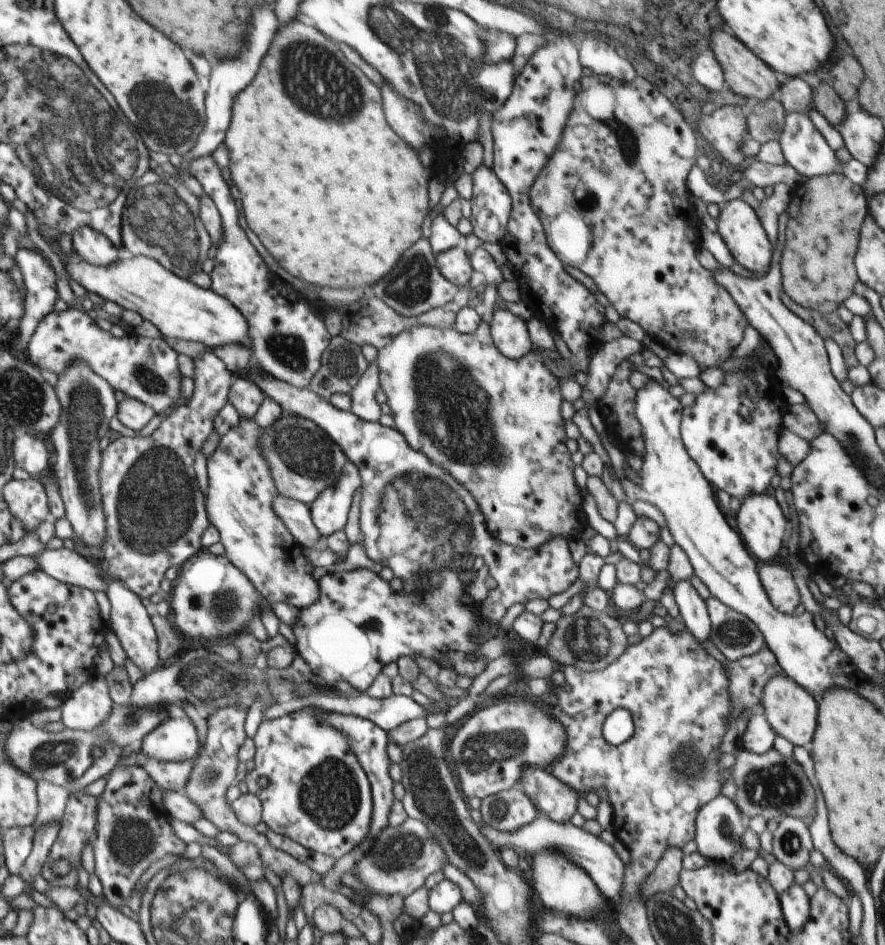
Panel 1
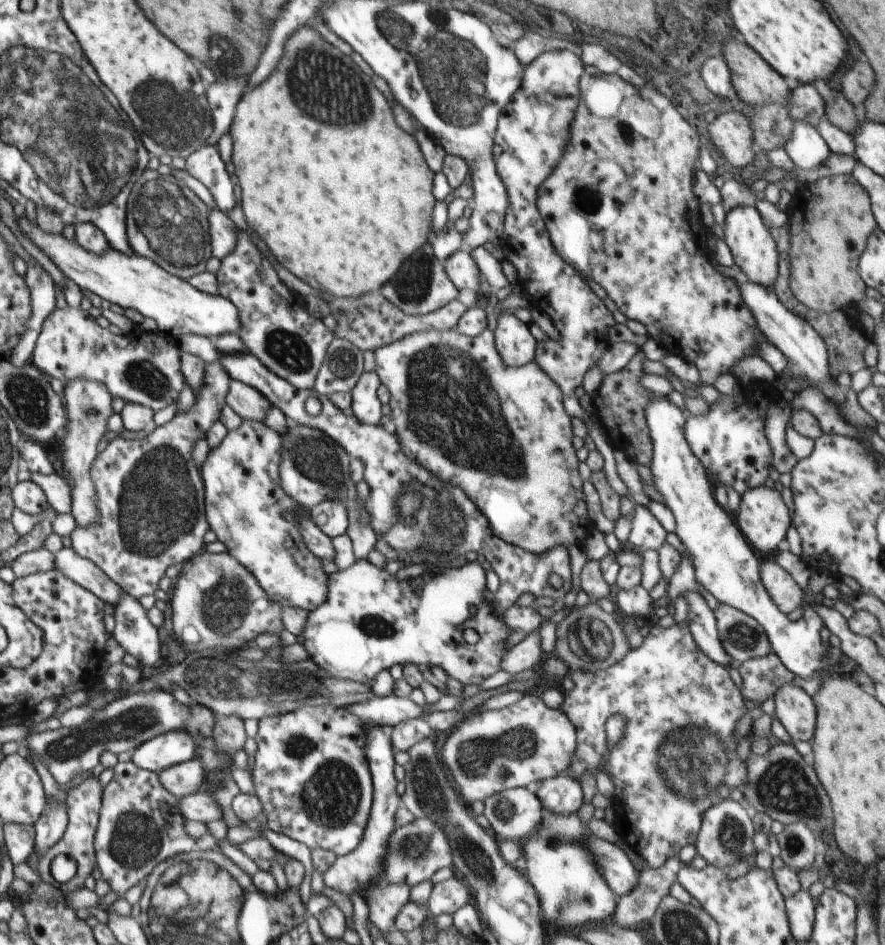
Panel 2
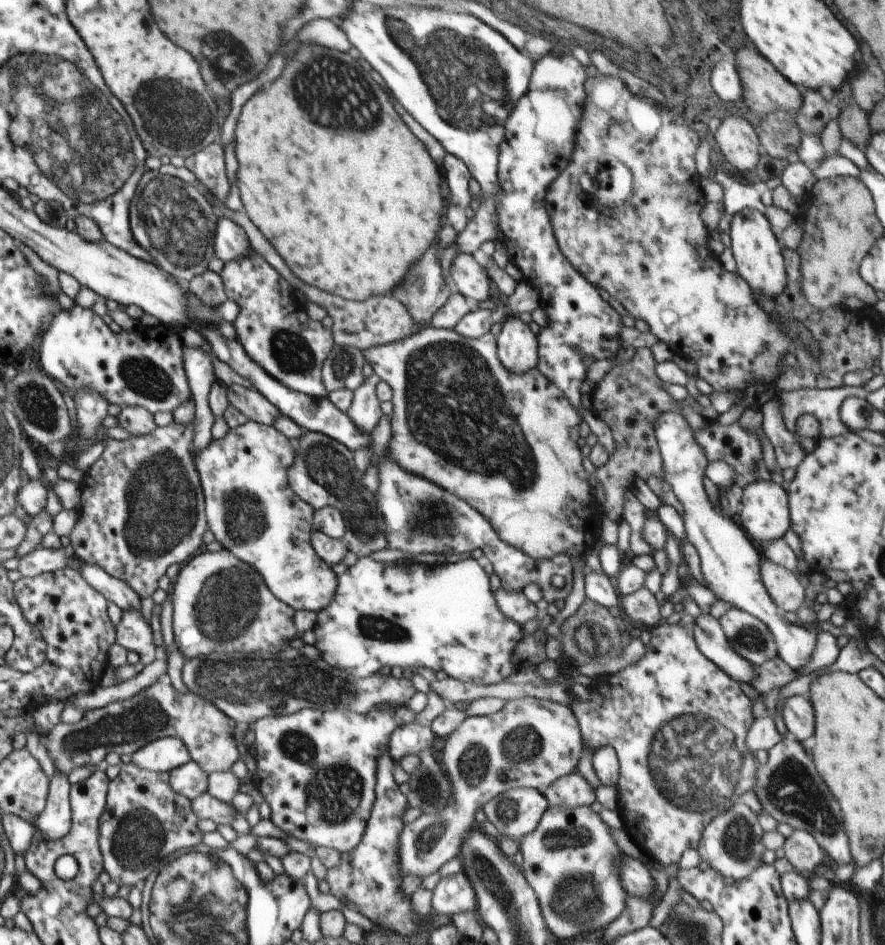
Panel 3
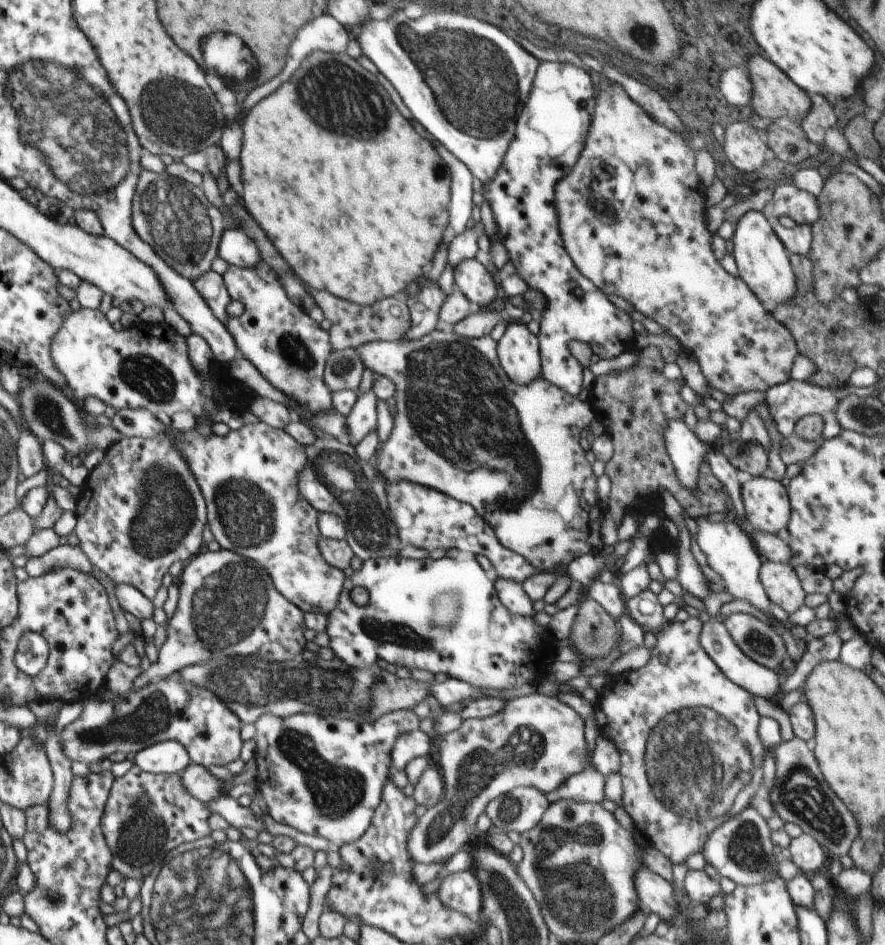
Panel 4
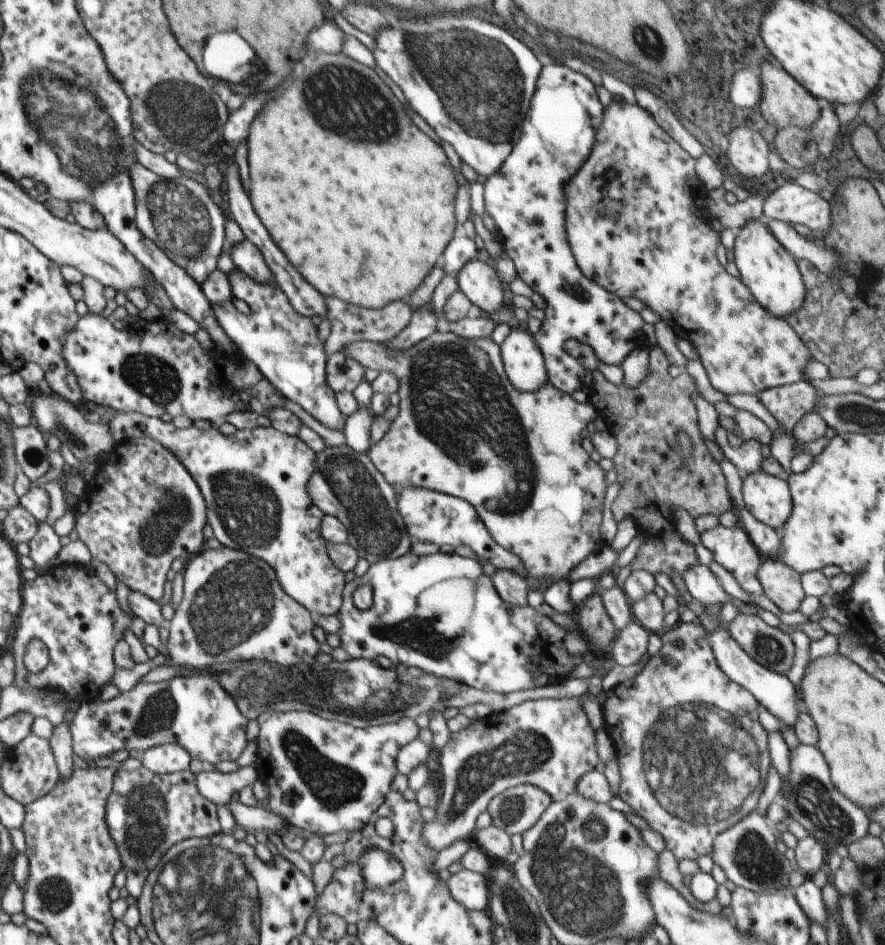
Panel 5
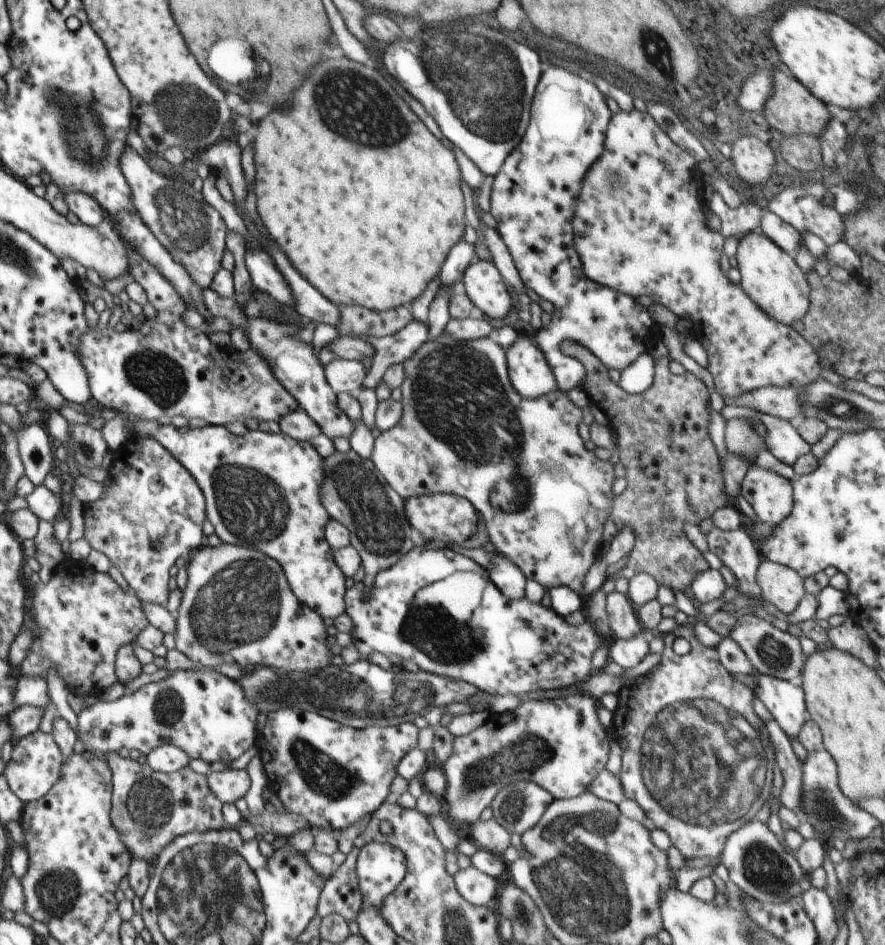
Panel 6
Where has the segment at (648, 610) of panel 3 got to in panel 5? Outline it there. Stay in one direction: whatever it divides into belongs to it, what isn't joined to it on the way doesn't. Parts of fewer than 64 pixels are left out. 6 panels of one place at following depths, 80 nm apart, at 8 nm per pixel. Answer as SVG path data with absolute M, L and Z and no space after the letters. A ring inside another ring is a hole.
M654 593L646 594L638 602L631 603L632 616L650 633L661 634L665 630L665 612L662 599Z

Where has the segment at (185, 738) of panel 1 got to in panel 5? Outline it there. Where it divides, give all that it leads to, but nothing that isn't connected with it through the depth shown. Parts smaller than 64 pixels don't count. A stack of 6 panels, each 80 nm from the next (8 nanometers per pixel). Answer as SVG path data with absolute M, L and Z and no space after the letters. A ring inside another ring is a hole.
M167 743L140 754L142 767L154 774L173 774L188 771L192 759L190 754L177 743Z

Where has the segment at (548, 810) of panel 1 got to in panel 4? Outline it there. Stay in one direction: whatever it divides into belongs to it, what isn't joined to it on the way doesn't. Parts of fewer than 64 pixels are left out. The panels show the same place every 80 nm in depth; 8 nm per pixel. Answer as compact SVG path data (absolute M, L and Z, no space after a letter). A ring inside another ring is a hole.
M587 768L579 774L570 776L566 782L562 782L556 790L558 798L562 800L574 800L574 802L601 803L604 797L606 779L598 773L596 768Z

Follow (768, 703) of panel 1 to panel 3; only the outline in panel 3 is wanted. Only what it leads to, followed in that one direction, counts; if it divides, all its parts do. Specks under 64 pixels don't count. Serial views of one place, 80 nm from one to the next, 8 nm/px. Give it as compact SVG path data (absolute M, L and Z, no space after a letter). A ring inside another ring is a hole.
M806 696L786 698L781 712L789 733L799 742L815 734L815 713L811 701Z

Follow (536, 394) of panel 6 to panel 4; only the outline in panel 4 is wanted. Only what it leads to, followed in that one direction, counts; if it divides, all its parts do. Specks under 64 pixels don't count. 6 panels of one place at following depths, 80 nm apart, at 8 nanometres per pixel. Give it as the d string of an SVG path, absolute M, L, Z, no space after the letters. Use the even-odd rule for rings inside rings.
M522 322L509 323L497 342L500 364L508 378L519 385L529 385L541 377L538 337Z

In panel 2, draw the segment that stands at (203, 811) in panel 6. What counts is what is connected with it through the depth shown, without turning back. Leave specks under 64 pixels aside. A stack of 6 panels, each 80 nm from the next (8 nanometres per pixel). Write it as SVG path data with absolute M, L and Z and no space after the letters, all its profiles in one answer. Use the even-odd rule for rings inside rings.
M132 761L116 764L114 771L114 778L103 790L102 812L94 848L98 869L104 880L108 881L112 891L122 897L130 888L146 879L161 862L194 850L197 840L186 833L184 826L187 820L179 811L179 800L161 783L158 773L142 769Z

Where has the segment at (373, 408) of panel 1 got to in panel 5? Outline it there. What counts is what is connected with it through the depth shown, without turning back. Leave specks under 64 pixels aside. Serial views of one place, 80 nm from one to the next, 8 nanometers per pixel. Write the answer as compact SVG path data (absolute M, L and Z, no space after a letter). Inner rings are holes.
M360 406L355 413L347 417L343 433L347 446L354 452L366 456L371 449L370 433L374 419L375 413L372 410L368 411Z

